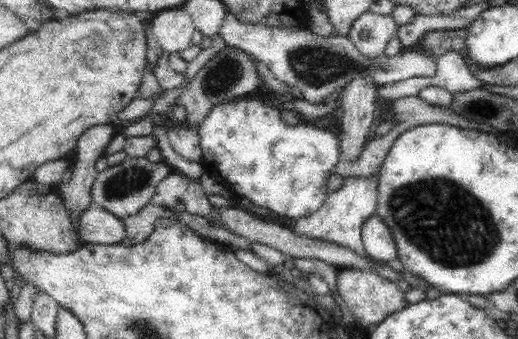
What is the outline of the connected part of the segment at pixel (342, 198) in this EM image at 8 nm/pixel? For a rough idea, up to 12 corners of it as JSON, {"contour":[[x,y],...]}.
{"contour":[[348,177],[293,232],[369,257],[362,228],[377,215],[378,177]]}

